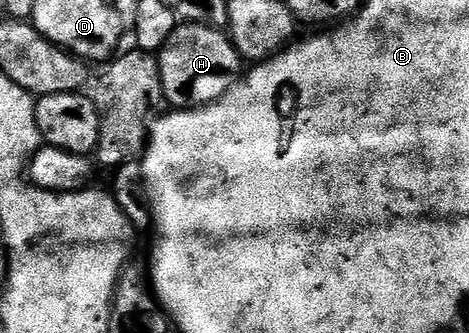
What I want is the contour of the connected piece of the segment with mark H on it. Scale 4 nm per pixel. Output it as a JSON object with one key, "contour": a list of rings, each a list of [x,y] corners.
{"contour":[[[178,23],[175,34],[167,38],[167,42],[159,53],[161,65],[161,95],[164,103],[173,110],[187,108],[204,108],[207,104],[213,104],[220,96],[226,96],[235,83],[235,78],[243,72],[243,61],[237,53],[237,48],[232,40],[222,29],[212,28],[206,24]]]}

